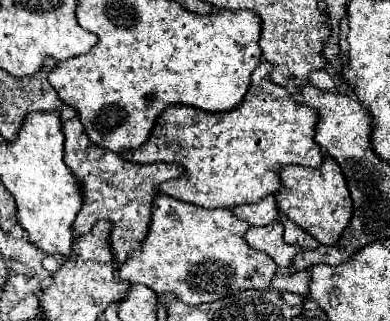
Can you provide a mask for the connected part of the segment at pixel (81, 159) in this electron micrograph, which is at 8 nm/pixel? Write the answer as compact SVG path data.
M77 115L63 121L63 135L65 135L65 163L83 183L85 195L85 203L73 223L73 229L77 235L89 233L99 219L109 219L113 223L111 247L117 263L123 263L125 259L129 259L133 251L141 249L149 233L151 207L155 197L159 195L159 185L169 179L181 177L185 169L181 169L181 165L177 163L137 165L113 151L101 149L99 145L93 145L93 141L89 141L89 135L85 133L85 127L81 125Z

